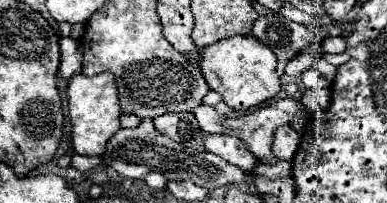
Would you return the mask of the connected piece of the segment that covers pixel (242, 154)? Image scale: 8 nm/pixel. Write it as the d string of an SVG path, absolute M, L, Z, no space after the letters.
M210 134L204 140L204 146L208 152L220 156L228 164L234 164L244 172L252 172L252 168L256 166L256 158L252 156L252 152L248 152L248 148L244 148L244 144L240 144L240 140L236 140L236 136Z

